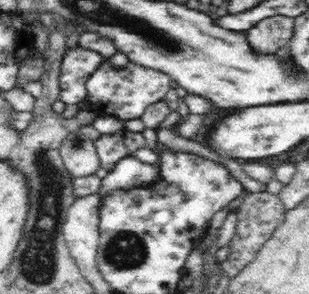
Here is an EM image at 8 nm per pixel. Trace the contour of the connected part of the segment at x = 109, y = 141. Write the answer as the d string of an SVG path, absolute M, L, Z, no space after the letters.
M125 127L116 133L102 134L93 142L101 167L108 171L123 157L132 156L134 151L147 147L142 132L132 132Z

